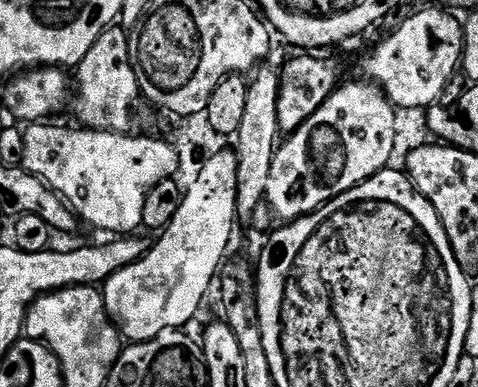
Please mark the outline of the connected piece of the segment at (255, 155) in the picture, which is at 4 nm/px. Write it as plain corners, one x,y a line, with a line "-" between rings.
269,66
258,68
249,81
245,114
234,137
234,151
238,162
238,194
236,195
237,219
244,224
251,223
256,208
265,199
266,185
270,178
273,154
280,136
278,124
279,71

